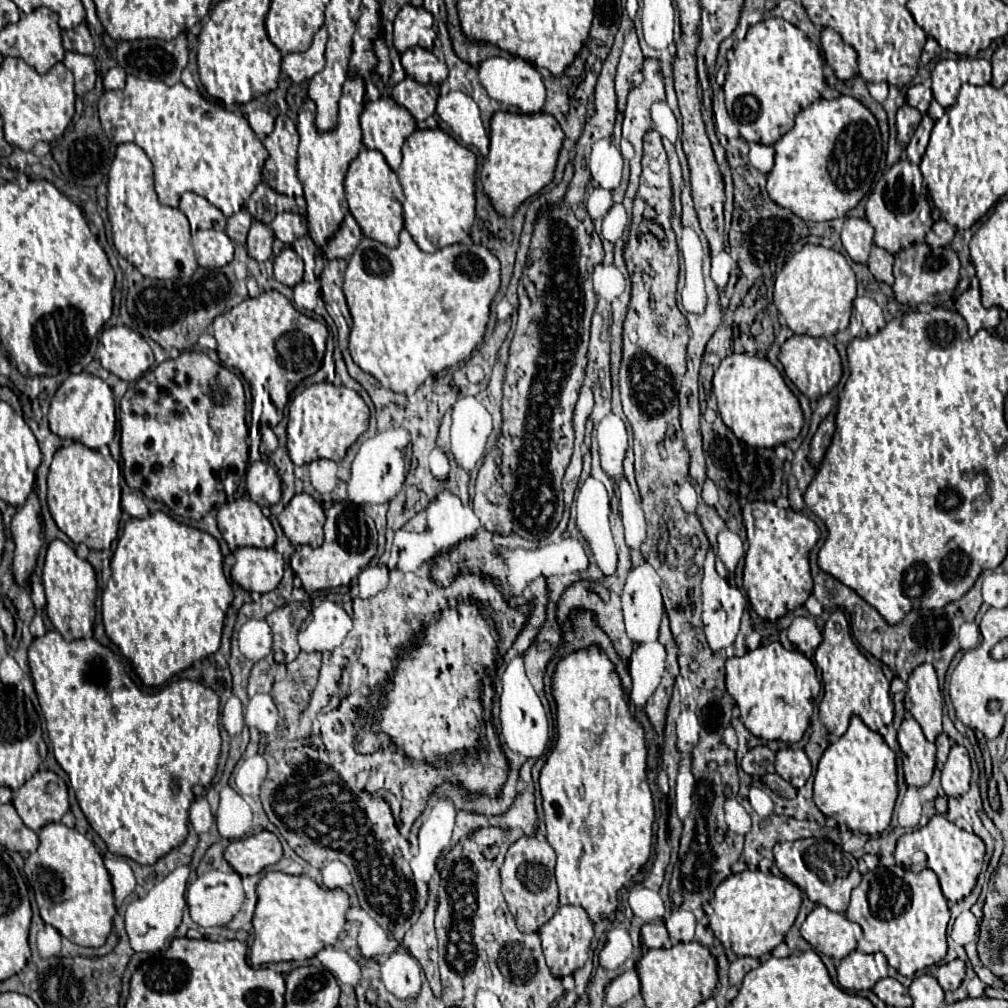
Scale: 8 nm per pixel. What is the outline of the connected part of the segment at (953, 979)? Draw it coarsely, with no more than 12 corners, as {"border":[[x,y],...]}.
{"border":[[961,959],[937,969],[943,991],[955,991],[965,977]]}

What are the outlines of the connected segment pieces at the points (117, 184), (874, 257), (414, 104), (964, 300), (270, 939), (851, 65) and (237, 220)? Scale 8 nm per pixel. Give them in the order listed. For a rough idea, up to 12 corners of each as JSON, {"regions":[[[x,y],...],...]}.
{"regions":[[[117,147],[107,213],[145,277],[191,277],[189,221],[159,203],[141,147]],[[873,247],[869,271],[877,281],[893,285],[893,255]],[[413,77],[393,87],[393,99],[417,121],[435,115],[437,89],[431,93]],[[979,283],[955,301],[971,335],[985,327],[989,311],[981,305]],[[307,875],[257,885],[251,963],[335,945],[349,897]],[[825,29],[821,47],[825,61],[841,81],[857,71],[857,51]],[[247,211],[229,217],[225,233],[245,245],[251,227]]]}

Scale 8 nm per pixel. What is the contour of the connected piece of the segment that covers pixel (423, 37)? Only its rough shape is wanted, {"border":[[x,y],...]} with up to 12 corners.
{"border":[[405,5],[395,17],[395,49],[433,49],[434,18]]}

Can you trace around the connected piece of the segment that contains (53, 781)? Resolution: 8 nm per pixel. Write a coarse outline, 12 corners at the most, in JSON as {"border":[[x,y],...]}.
{"border":[[37,771],[13,795],[27,827],[61,821],[67,785]]}

